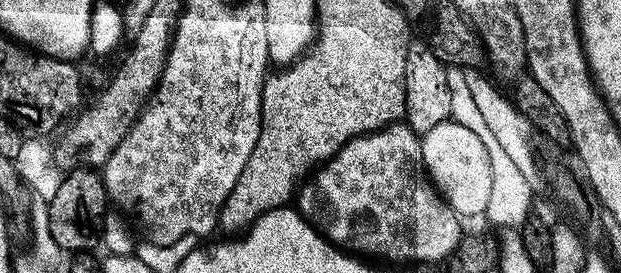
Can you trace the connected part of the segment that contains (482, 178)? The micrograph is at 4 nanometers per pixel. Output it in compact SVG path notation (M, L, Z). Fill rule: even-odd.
M448 119L421 136L423 141L423 166L435 189L444 202L461 218L482 217L489 206L493 169L489 166L489 150L485 150L481 138Z

